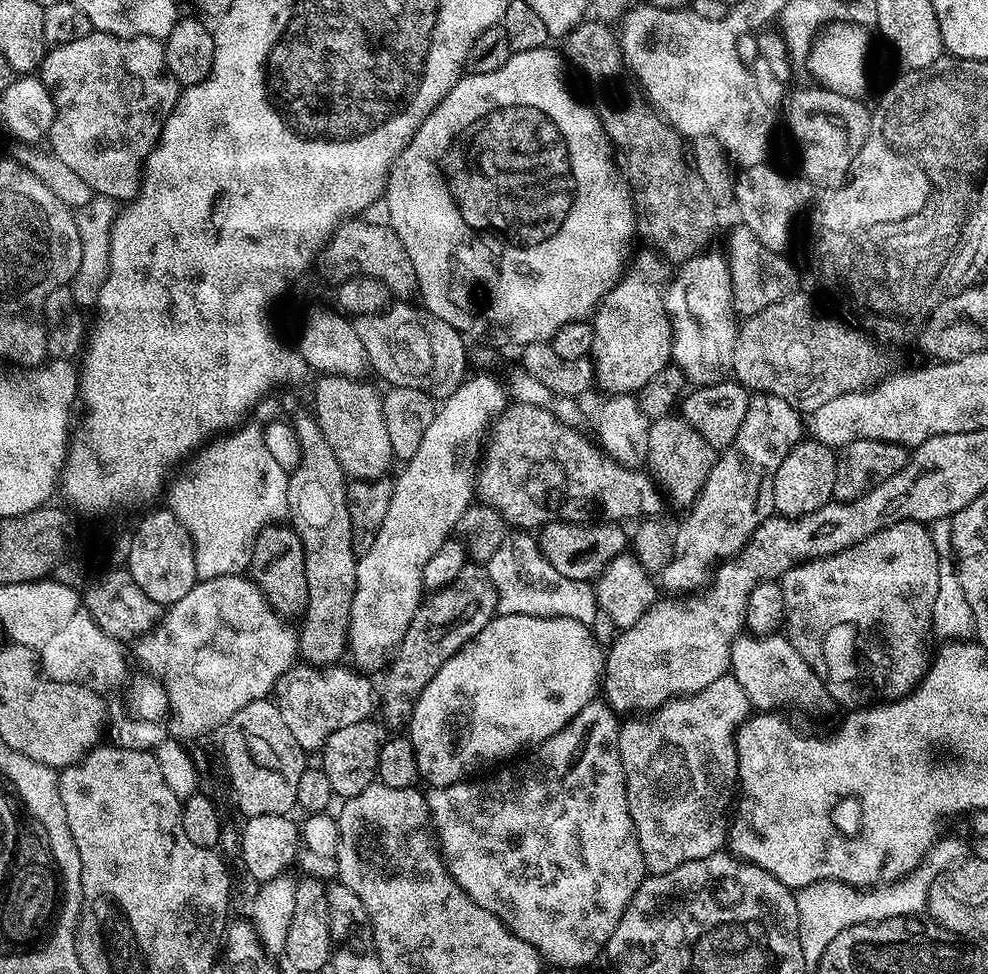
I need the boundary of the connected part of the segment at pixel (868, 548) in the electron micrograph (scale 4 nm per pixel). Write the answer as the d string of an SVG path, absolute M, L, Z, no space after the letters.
M900 520L891 524L888 528L881 528L870 538L850 546L833 556L823 556L817 560L806 560L802 564L789 568L780 580L782 594L784 595L784 624L786 625L786 637L798 650L802 658L814 668L817 674L833 689L844 688L848 680L856 680L863 674L876 688L885 688L889 697L895 698L904 695L913 686L919 684L920 679L928 670L930 663L930 648L928 652L928 636L932 632L932 611L934 610L934 598L938 594L940 556L935 552L935 544L931 540L929 529L923 523L914 520Z

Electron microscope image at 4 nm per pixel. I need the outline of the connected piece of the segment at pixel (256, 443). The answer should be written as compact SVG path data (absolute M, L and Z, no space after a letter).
M259 423L247 424L209 440L187 461L189 464L184 468L184 476L176 481L173 479L172 489L171 484L167 489L168 500L172 503L169 504L171 511L175 512L177 520L187 530L192 549L196 551L196 575L200 580L241 575L249 567L253 540L259 536L265 524L273 523L286 512L289 473L284 472L274 458L270 458L263 427Z

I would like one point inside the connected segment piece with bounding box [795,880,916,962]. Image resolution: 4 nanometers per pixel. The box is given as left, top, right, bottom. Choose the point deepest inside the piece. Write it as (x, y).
(826, 908)

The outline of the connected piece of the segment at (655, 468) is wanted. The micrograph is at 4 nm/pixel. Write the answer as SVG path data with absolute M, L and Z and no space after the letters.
M669 414L651 421L647 467L657 485L662 486L667 499L671 503L673 500L681 510L691 508L698 498L710 470L716 464L717 455L718 449L710 446L710 442L706 442L706 438L702 438L702 434L698 434L698 430L679 415Z

